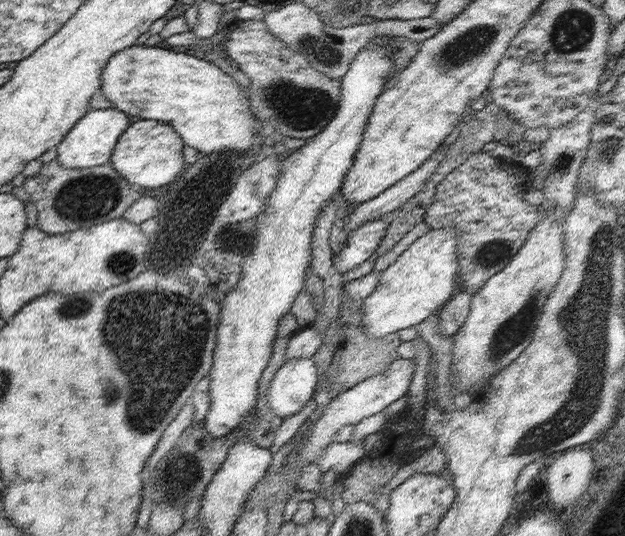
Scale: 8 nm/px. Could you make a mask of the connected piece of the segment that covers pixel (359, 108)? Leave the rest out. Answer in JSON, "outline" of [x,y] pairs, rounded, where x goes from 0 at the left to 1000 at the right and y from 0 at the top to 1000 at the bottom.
{"outline":[[[600,67],[574,95],[562,116],[555,136],[546,149],[546,181],[533,222],[480,278],[454,291],[450,323],[440,356],[427,375],[424,401],[411,416],[411,446],[402,476],[389,491],[389,509],[376,537],[362,547],[352,565],[352,597],[347,614],[347,636],[341,657],[336,688],[336,761],[323,795],[344,815],[360,815],[384,800],[387,789],[403,789],[410,767],[414,709],[438,657],[438,638],[446,612],[446,599],[464,582],[475,549],[488,537],[486,526],[494,511],[499,489],[498,450],[507,409],[526,371],[544,358],[549,336],[565,308],[568,287],[574,278],[584,239],[597,207],[603,183],[614,172],[621,140],[630,131],[627,91],[621,86],[618,67]]]}

